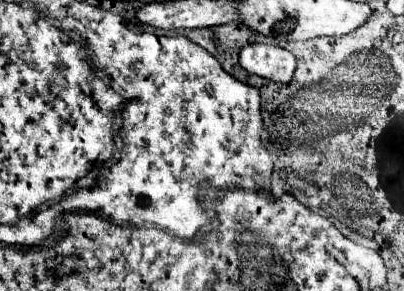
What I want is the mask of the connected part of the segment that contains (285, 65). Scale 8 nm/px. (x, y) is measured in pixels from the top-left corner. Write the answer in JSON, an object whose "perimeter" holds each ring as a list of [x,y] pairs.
{"perimeter":[[[251,43],[243,47],[239,63],[249,73],[255,73],[277,83],[289,83],[297,67],[295,55],[291,51],[263,43]]]}

